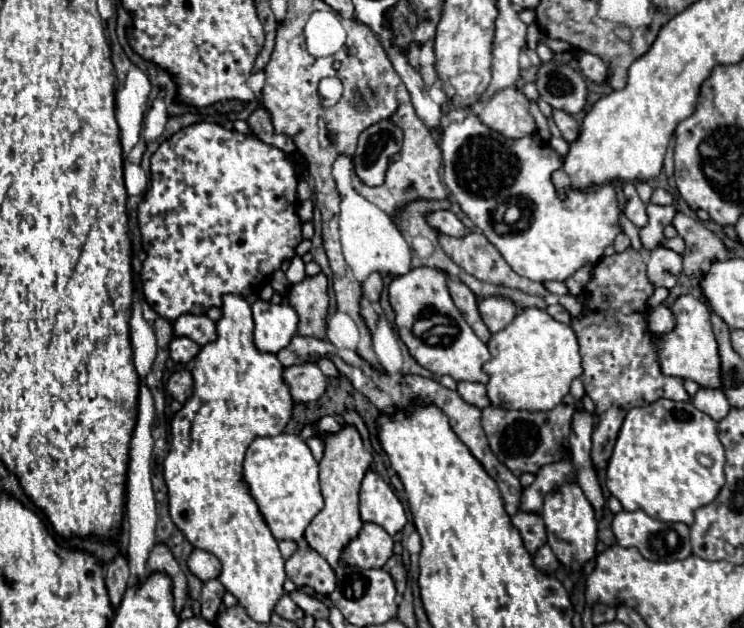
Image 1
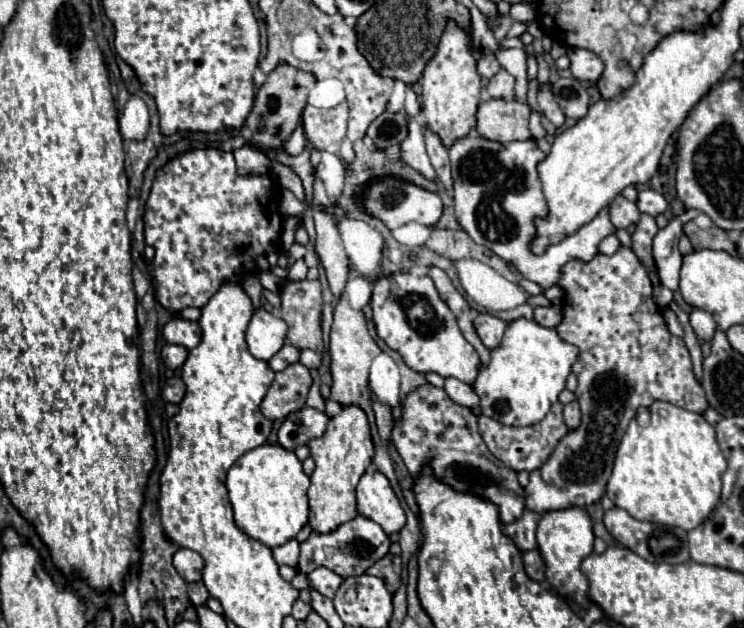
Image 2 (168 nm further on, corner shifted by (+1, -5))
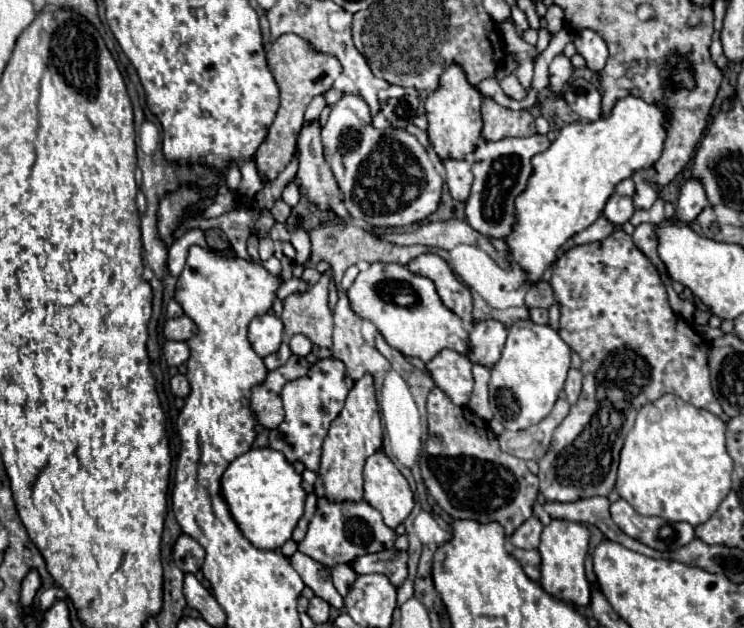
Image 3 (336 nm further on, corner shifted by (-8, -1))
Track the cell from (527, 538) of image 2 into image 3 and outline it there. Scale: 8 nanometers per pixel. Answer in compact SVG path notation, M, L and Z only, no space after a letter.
M529 517L511 537L513 547L523 547L523 549L537 549L539 547L539 537L543 531L543 523L537 517Z

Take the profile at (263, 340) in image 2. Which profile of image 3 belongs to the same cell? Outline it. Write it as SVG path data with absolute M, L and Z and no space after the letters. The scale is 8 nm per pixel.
M269 313L251 321L249 341L259 357L267 357L273 351L277 351L277 347L281 347L283 329L285 329L285 325L281 323L281 319L275 315L269 315Z

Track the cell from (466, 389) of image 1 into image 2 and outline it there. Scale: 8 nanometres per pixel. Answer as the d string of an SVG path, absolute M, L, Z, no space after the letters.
M446 377L446 383L444 383L444 391L448 393L448 397L458 403L458 405L464 405L468 409L472 409L476 415L480 415L480 407L478 407L478 395L474 393L472 387L468 387L466 383L454 379L454 377Z

